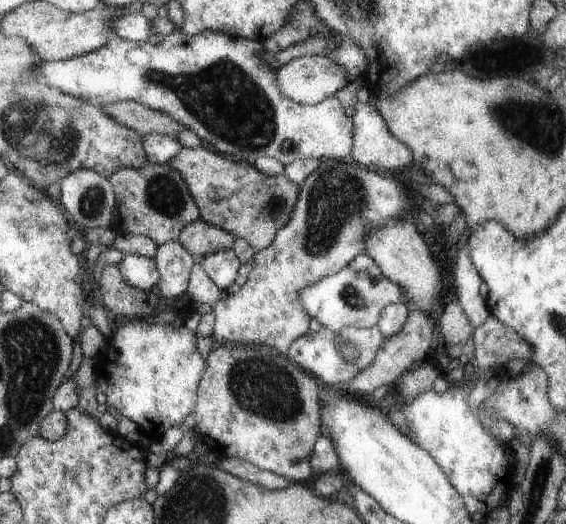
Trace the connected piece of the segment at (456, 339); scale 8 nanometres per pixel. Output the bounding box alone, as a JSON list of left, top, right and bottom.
[437,300,473,347]

